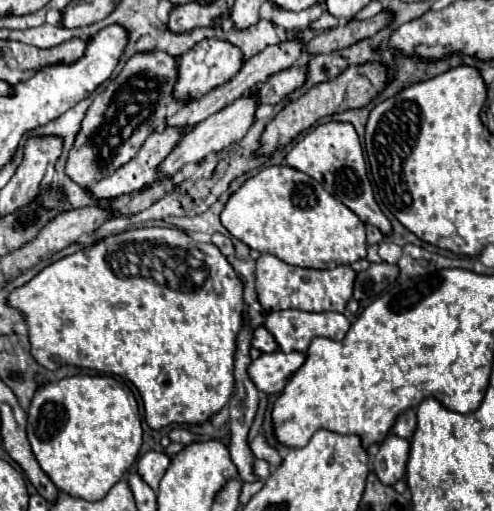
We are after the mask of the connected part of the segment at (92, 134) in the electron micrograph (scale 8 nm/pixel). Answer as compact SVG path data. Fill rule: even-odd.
M161 52L135 54L127 60L123 70L111 84L93 100L89 106L81 130L73 142L73 148L65 162L65 174L83 188L93 186L117 168L129 162L145 138L153 132L159 132L165 126L167 106L173 102L173 82L177 80L175 58ZM117 92L117 106L115 106Z

